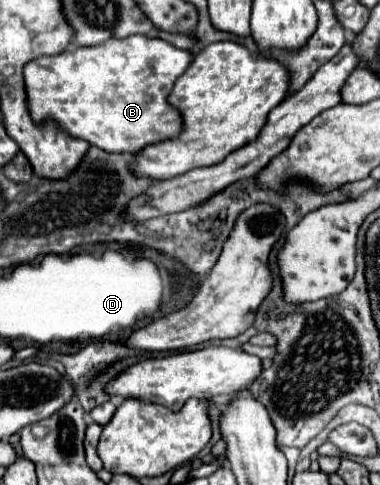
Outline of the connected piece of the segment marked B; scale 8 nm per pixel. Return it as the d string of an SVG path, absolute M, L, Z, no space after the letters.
M134 34L100 46L74 46L56 56L42 56L24 66L28 108L34 122L56 120L70 136L84 138L106 152L138 154L150 144L176 138L182 116L168 102L178 76L192 62L190 50L180 50L158 36Z

